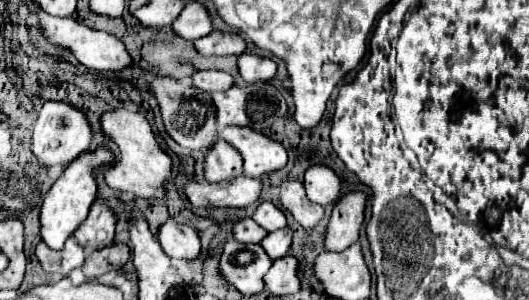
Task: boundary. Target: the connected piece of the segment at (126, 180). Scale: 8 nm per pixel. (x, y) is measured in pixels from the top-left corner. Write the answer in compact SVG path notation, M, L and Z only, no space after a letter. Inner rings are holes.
M126 108L106 112L102 114L102 130L118 144L120 150L116 162L104 172L108 186L140 198L166 200L166 184L172 178L172 156L168 156L154 140L154 132L144 114L130 112Z

